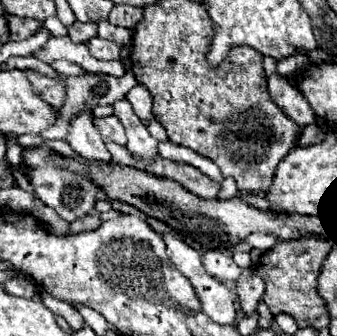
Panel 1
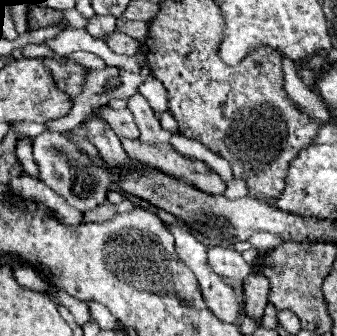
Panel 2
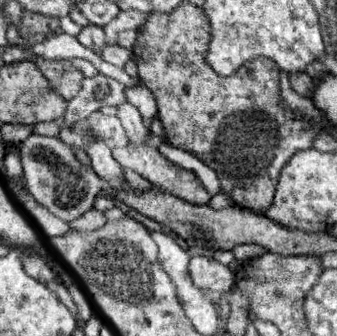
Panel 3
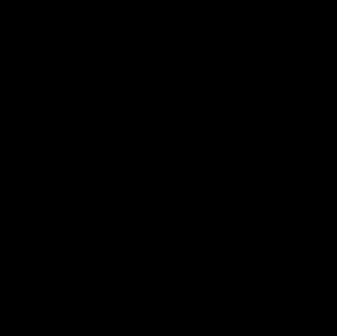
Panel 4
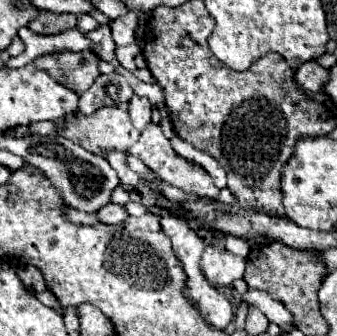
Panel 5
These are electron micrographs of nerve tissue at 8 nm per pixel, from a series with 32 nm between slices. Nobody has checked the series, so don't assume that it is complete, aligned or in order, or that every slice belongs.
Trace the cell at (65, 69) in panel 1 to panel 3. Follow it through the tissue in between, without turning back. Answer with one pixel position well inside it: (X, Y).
(88, 70)

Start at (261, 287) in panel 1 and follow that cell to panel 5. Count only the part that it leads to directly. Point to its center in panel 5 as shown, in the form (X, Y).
(257, 323)

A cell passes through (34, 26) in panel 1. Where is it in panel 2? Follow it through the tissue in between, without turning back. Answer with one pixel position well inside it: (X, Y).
(40, 17)

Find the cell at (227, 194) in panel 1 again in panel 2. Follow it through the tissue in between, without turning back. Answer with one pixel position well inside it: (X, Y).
(237, 189)

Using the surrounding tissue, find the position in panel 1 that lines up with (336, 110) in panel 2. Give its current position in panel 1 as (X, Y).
(322, 110)

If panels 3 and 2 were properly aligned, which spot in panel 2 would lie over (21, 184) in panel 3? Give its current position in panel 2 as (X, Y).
(36, 177)

